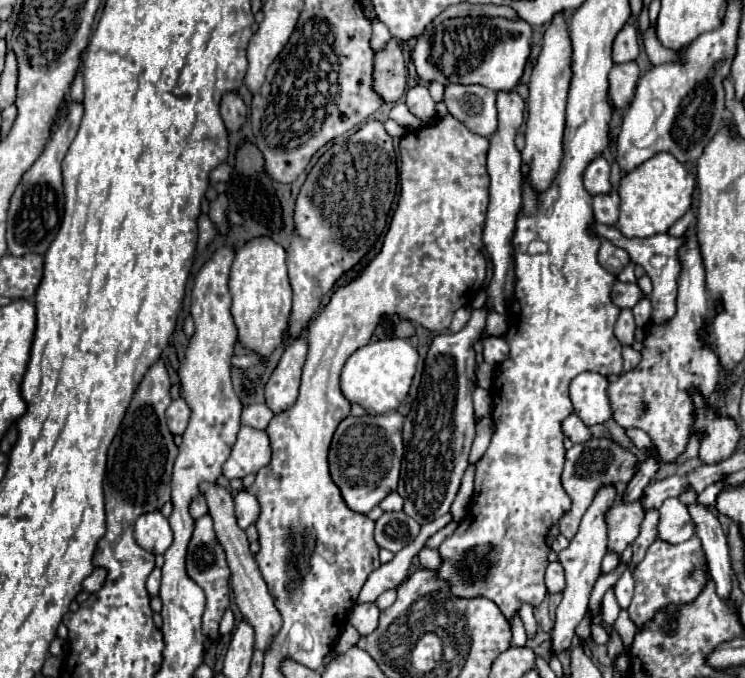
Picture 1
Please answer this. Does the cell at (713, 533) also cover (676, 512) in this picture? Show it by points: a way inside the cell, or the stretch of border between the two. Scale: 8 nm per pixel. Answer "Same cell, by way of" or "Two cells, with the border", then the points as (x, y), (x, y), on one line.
Two cells, with the border (679, 497), (679, 500), (683, 504), (685, 504), (685, 506), (688, 508), (689, 514), (691, 515), (693, 526), (695, 527), (694, 537)

